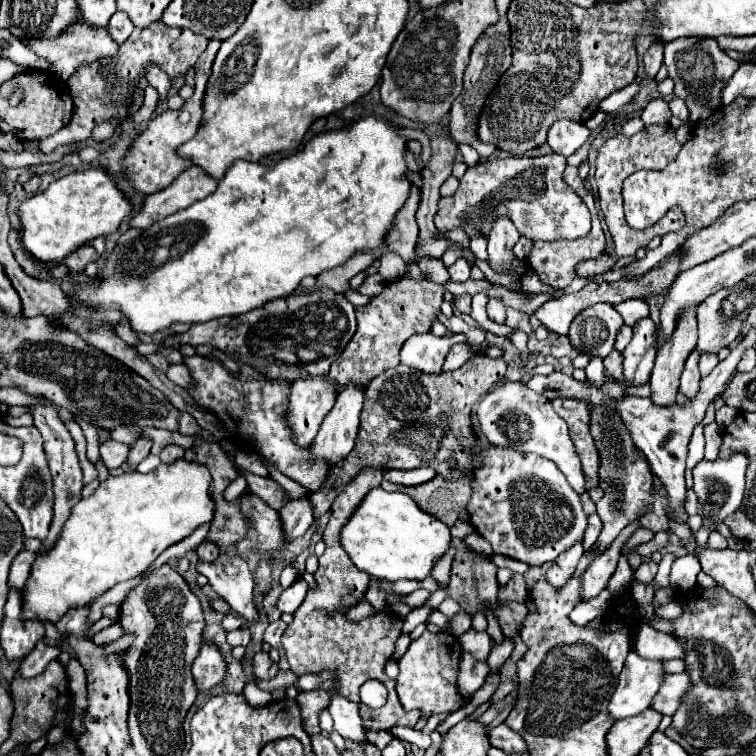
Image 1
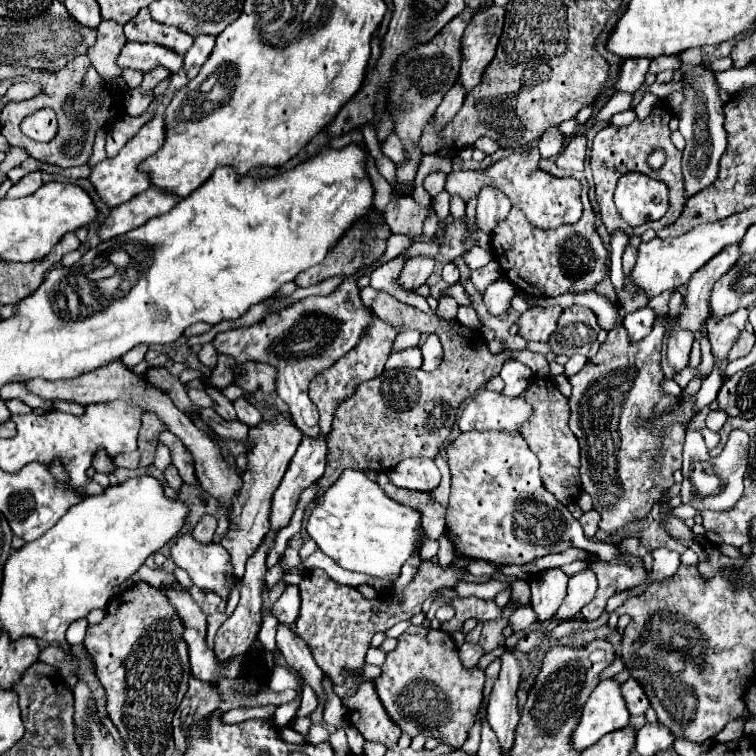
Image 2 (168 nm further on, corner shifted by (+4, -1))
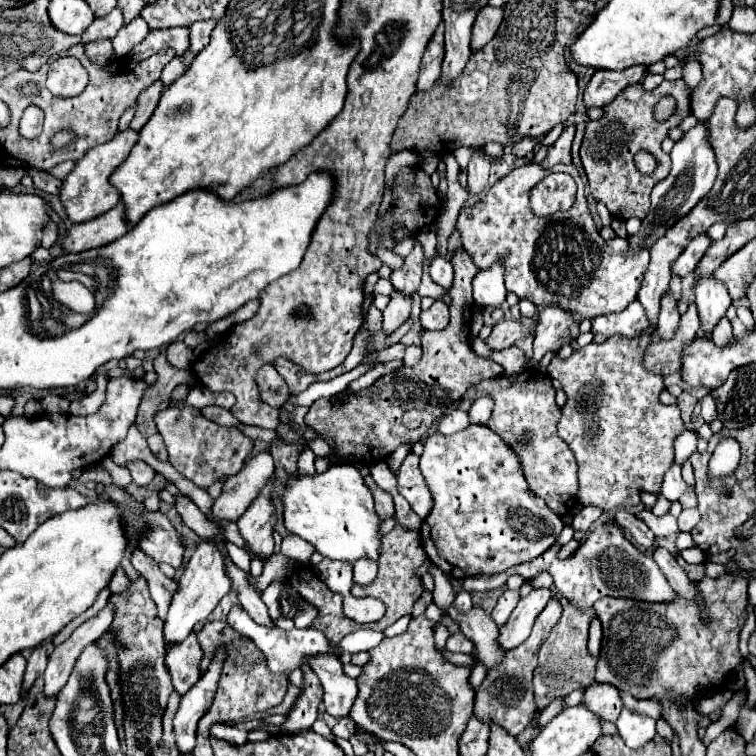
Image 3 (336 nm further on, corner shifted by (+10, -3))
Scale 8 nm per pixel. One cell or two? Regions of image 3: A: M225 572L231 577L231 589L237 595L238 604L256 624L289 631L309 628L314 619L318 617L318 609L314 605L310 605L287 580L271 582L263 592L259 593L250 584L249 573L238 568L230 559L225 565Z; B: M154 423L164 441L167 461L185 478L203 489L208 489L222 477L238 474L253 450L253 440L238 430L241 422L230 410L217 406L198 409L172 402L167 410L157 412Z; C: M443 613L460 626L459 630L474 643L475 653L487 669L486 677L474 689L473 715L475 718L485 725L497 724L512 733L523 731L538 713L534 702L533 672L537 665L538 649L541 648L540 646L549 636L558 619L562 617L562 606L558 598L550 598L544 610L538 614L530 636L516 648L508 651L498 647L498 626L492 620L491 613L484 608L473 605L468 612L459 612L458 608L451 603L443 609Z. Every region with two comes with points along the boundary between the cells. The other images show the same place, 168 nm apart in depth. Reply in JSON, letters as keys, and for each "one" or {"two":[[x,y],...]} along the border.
{"A":{"two":[[261,593],[260,599],[275,626]]},"B":{"two":[[201,409],[201,413],[209,419],[219,424],[237,428]]},"C":{"two":[[506,651],[497,664],[487,669]]}}

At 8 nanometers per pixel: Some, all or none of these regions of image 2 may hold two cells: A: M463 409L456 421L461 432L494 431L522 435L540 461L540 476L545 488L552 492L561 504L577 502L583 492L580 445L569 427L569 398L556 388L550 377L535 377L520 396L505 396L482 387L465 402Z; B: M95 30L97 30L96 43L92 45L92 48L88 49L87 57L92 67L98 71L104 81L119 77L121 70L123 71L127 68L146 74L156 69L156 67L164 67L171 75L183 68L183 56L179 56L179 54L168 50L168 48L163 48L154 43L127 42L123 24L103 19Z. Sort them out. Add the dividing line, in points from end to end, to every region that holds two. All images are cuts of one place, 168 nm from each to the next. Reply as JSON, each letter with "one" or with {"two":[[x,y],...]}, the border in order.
{"A":{"two":[[521,395],[532,408],[530,419],[519,429],[521,434]]},"B":{"two":[[126,41],[114,60],[121,69]]}}

